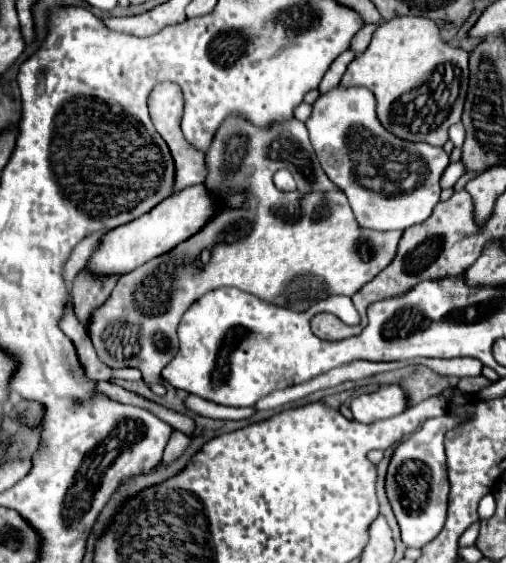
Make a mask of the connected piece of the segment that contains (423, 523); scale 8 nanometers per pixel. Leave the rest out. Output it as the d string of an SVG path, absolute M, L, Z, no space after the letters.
M451 415L427 419L415 433L411 433L393 451L393 457L387 467L385 491L401 529L401 541L407 547L423 547L431 539L435 539L437 533L443 529L447 517L447 495L449 495L443 435L445 431L453 429L457 423L459 417Z

